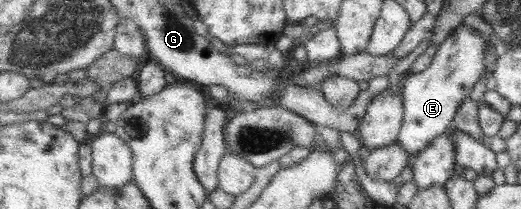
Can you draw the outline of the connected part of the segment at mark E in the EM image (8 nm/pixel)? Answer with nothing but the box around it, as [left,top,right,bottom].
[398,25,487,158]

